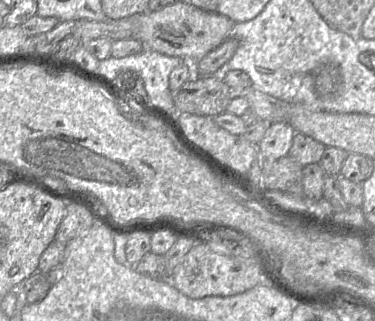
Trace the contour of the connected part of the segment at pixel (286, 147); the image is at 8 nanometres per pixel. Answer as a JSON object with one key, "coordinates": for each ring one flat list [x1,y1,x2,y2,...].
{"coordinates":[[287,121,272,123,257,144,259,154,265,160,276,160,288,155,295,133]]}

